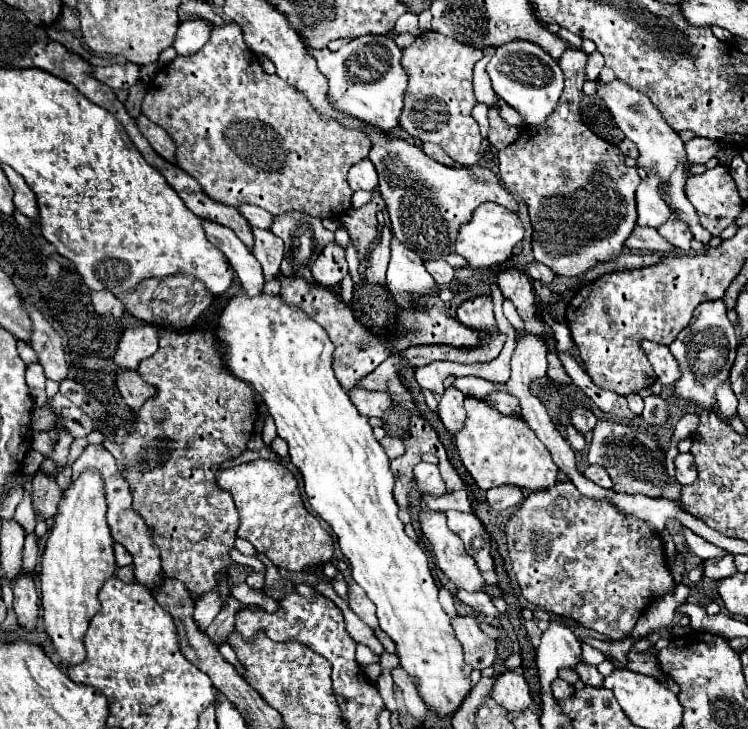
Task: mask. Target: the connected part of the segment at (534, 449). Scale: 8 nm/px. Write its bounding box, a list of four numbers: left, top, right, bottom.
[455,398,559,490]

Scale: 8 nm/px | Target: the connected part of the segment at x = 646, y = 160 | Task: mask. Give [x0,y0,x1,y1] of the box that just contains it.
[597,80,685,182]

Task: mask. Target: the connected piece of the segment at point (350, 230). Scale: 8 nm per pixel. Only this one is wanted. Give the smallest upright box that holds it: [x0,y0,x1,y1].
[341,192,383,260]

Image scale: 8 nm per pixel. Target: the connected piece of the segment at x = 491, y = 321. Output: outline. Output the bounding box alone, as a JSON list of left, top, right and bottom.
[457,296,495,332]

